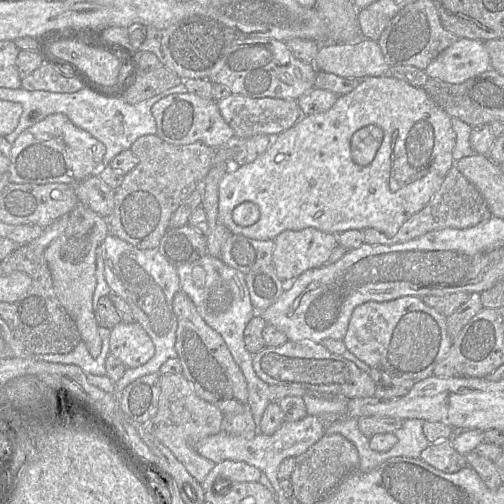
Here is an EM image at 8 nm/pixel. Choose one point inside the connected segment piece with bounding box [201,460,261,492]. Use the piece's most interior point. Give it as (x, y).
(233, 471)

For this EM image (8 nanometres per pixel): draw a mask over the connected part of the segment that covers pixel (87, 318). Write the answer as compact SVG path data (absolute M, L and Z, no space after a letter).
M80 202L68 217L65 231L45 249L45 259L58 300L75 321L81 340L86 344L89 353L96 358L102 347L99 324L93 310L93 295L97 285L96 250L109 234L108 220Z

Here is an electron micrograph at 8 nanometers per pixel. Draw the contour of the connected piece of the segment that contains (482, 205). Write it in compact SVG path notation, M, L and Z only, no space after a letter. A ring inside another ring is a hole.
M454 163L439 190L431 198L429 203L422 210L413 214L408 220L406 220L396 234L388 236L376 229L367 228L363 230L363 242L370 245L397 244L445 228L470 228L491 217L491 211L479 190L457 169Z

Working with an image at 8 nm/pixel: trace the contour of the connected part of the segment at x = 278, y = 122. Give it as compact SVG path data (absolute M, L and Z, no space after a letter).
M231 93L217 101L220 113L225 122L232 128L237 138L249 138L259 134L276 136L300 121L305 115L293 99L280 98L252 98Z

